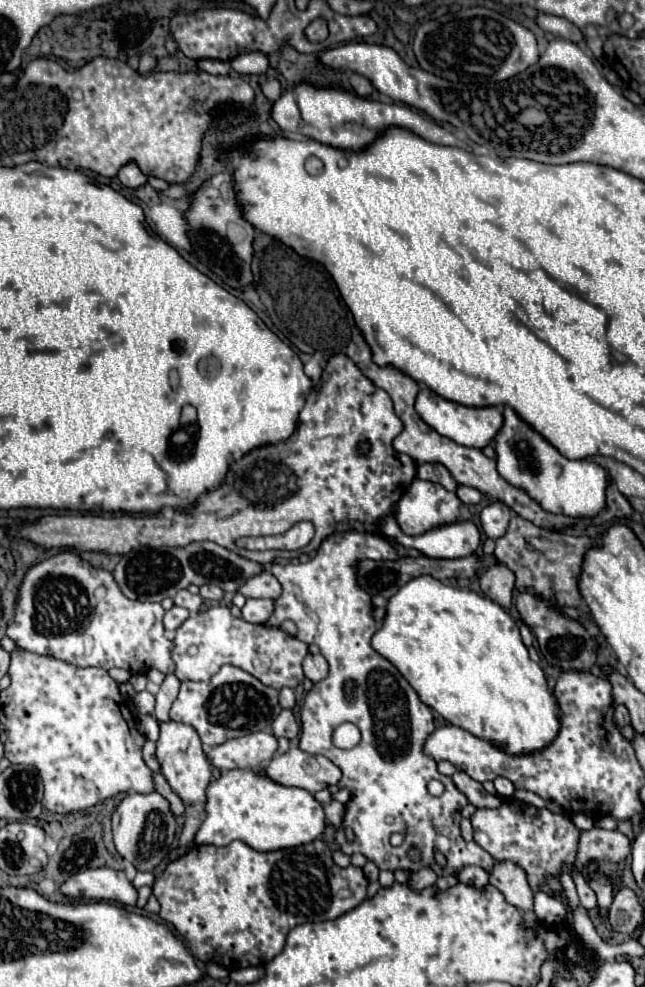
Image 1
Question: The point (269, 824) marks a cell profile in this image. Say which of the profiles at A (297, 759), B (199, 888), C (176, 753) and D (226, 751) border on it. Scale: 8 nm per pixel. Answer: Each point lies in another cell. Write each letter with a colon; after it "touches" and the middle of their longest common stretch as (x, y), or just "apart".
A: touches (283, 784)
B: touches (254, 848)
C: touches (205, 792)
D: touches (241, 768)

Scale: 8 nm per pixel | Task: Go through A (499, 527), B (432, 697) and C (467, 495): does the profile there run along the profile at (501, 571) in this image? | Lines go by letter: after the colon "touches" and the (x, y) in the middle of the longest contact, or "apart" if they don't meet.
A: apart
B: touches (495, 602)
C: apart

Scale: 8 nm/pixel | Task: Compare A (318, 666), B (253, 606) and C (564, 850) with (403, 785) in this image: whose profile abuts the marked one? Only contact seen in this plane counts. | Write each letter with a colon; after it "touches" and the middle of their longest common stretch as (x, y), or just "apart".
A: touches (328, 667)
B: touches (272, 613)
C: touches (484, 850)

